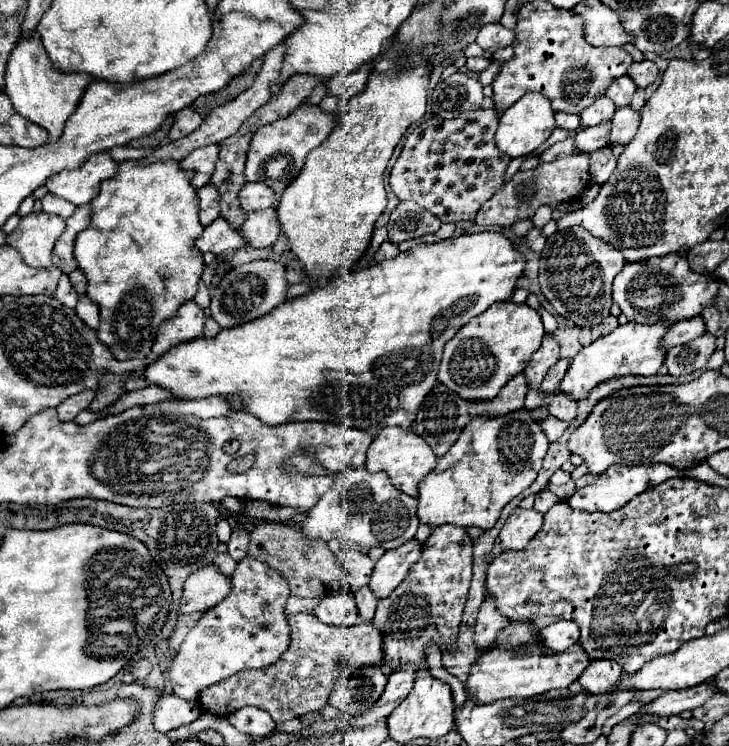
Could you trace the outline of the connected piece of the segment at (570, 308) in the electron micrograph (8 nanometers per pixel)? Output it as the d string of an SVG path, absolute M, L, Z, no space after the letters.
M572 227L564 231L556 231L546 239L546 247L540 253L540 287L550 305L580 327L594 327L606 315L610 315L612 305L612 281L624 267L624 253L620 253L614 245L592 237L584 227Z

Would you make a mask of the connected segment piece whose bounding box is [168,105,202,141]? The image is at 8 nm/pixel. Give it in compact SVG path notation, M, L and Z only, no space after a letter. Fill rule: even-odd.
M188 105L188 107L184 107L184 109L180 109L176 113L176 119L174 119L174 125L172 125L168 137L172 141L176 141L176 139L180 139L184 135L190 135L194 129L200 127L200 123L202 123L200 113L192 105Z

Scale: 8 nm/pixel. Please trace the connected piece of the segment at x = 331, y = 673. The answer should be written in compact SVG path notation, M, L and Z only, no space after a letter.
M296 613L296 615L288 615L286 617L288 625L290 625L290 645L284 651L284 655L264 667L264 669L244 669L216 685L210 685L206 689L200 691L198 703L202 707L202 711L212 713L216 717L228 717L234 711L238 711L240 707L258 707L258 709L266 709L272 719L276 721L276 725L294 719L294 717L304 717L306 713L312 711L320 711L326 703L328 703L328 695L332 691L332 679L334 677L350 677L352 673L356 673L360 667L364 665L382 665L382 635L378 629L374 629L368 623L362 625L352 625L352 627L330 627L320 623L314 615L308 613Z

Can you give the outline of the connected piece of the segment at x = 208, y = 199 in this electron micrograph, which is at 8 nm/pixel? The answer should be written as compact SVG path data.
M208 183L198 191L198 197L200 197L200 223L206 227L216 217L220 217L220 193L212 183Z

